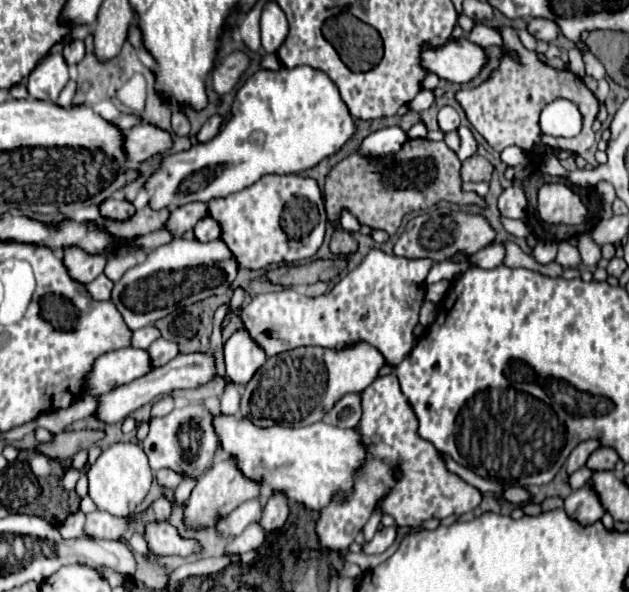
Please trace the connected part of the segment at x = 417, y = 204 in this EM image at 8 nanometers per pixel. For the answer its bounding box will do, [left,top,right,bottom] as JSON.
[324,139,484,235]

